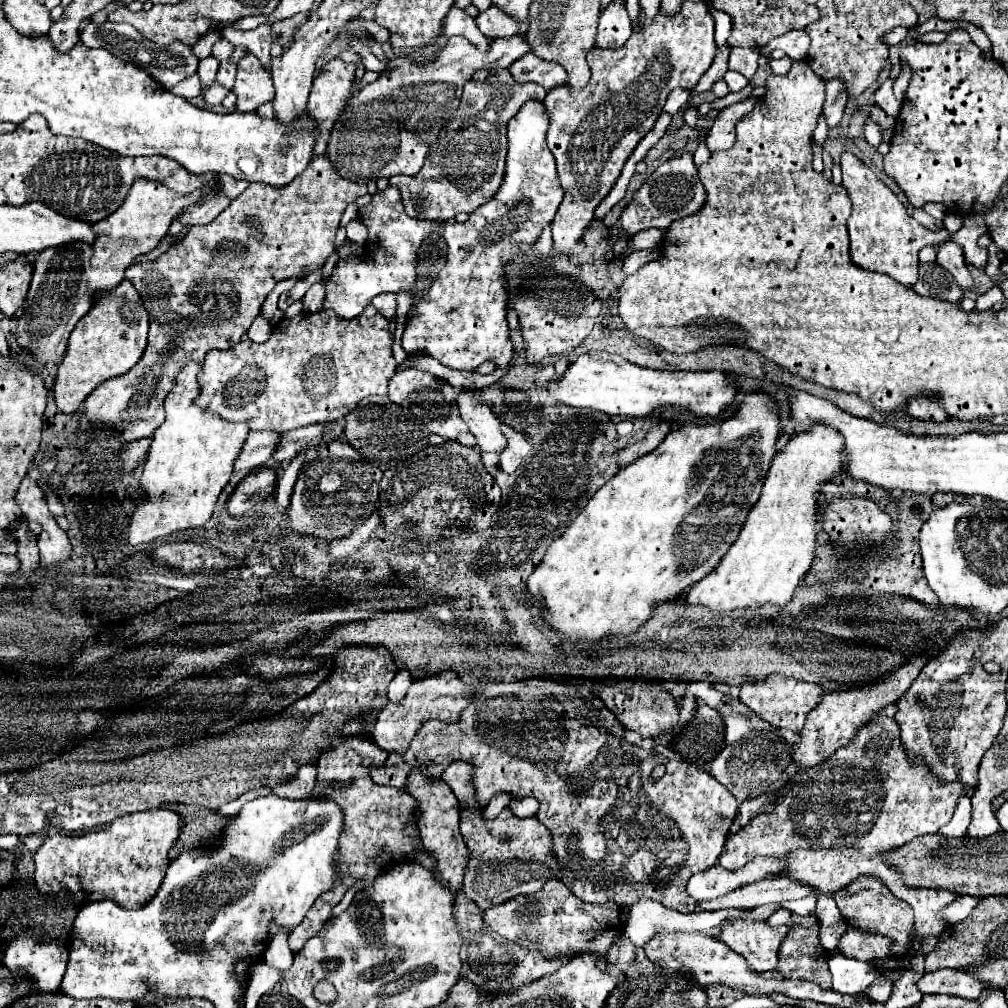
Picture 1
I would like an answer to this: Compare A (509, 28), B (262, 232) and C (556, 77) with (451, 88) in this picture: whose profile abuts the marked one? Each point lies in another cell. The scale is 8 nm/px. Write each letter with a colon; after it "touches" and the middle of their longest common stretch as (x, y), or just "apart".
A: touches (507, 36)
B: touches (340, 175)
C: touches (519, 58)

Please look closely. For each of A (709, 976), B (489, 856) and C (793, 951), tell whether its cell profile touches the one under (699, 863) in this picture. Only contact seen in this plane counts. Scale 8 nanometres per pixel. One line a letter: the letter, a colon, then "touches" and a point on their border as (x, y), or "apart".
A: apart
B: touches (470, 780)
C: apart

